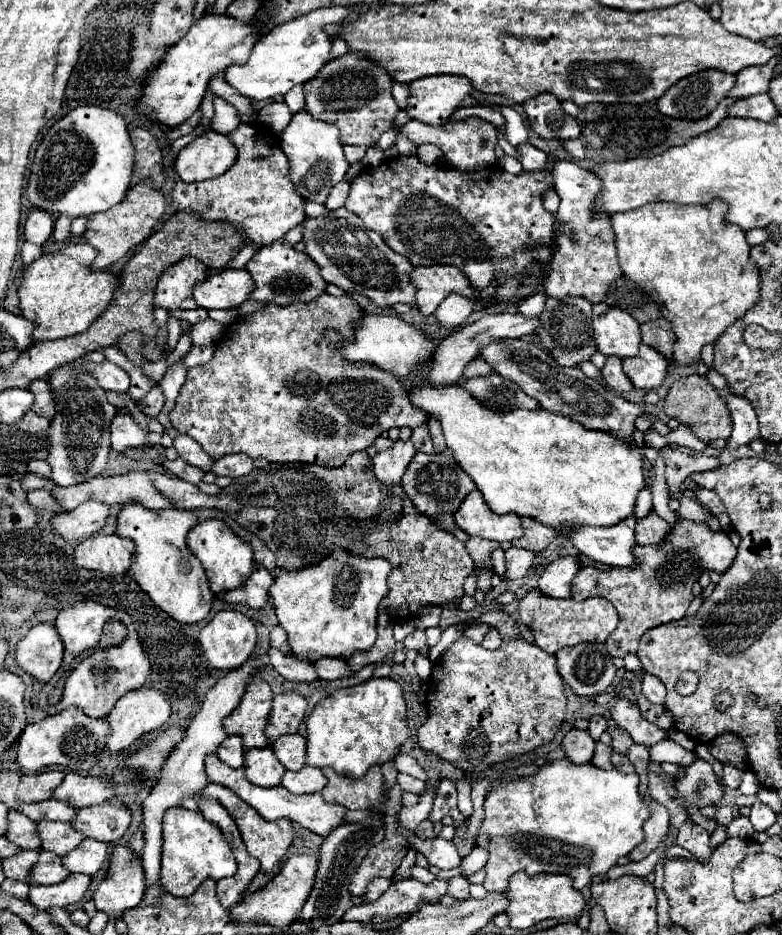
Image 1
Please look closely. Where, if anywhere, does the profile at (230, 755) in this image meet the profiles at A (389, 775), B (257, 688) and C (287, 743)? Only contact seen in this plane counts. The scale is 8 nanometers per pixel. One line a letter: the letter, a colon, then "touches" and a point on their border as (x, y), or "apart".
A: apart
B: touches (241, 739)
C: apart

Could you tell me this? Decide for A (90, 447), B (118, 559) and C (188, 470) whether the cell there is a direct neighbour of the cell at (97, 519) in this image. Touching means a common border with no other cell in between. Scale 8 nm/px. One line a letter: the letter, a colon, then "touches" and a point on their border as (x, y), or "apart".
A: apart
B: touches (89, 536)
C: apart

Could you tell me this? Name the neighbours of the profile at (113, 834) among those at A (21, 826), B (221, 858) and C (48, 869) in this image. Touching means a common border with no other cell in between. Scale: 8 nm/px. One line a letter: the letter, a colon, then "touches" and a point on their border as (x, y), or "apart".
A: apart
B: apart
C: apart

